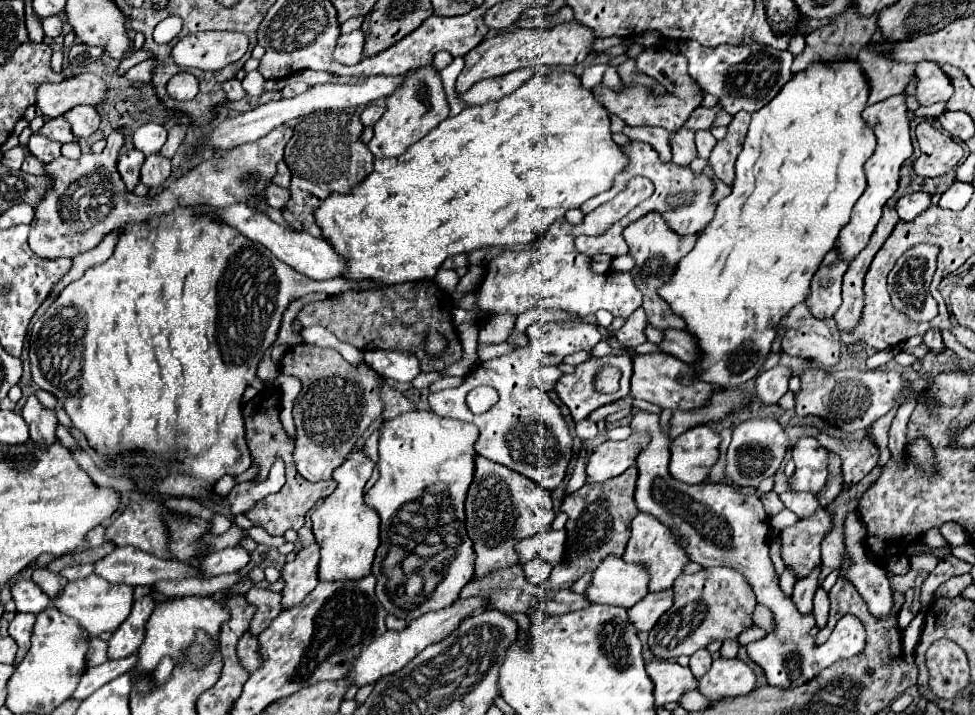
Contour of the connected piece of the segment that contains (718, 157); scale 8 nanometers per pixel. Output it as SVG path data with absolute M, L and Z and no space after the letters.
M739 112L733 116L733 122L727 128L727 136L717 142L717 146L709 154L709 166L721 182L731 184L735 176L735 160L741 152L751 114Z

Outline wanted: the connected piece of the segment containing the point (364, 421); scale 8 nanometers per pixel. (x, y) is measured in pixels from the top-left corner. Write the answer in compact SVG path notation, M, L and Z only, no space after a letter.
M309 344L289 348L279 362L279 370L299 378L303 384L293 402L293 420L297 428L293 458L297 472L309 482L329 480L333 470L345 462L347 454L353 452L369 426L381 418L385 408L379 396L381 378L365 362L355 366L343 360L333 348Z

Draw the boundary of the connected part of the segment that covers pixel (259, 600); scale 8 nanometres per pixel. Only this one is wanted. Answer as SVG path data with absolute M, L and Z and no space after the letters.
M253 586L247 594L245 594L247 602L255 606L255 616L251 618L251 624L249 624L249 632L253 636L261 634L269 624L271 620L281 612L281 594L279 592L273 592L273 590L267 590L267 588L259 588L259 586Z

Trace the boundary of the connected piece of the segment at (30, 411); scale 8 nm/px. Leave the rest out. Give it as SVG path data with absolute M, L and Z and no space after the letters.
M29 396L21 416L25 418L29 432L31 432L31 440L35 444L53 444L57 440L57 414L55 410L47 410L35 396Z

